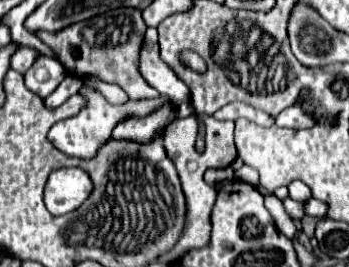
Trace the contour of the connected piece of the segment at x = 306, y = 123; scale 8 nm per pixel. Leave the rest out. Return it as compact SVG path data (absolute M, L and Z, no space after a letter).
M293 105L277 115L277 125L291 129L309 129L315 125L315 119L309 117L299 105Z

